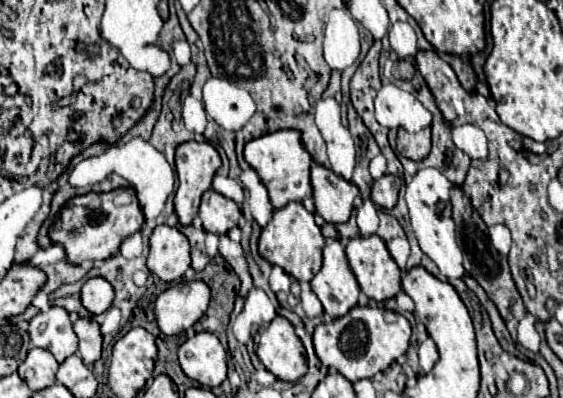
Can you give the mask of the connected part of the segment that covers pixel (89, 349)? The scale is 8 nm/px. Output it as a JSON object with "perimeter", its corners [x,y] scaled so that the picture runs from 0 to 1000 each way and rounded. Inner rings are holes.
{"perimeter":[[[140,796],[133,807],[133,837],[140,847],[140,897],[151,917],[165,917],[179,902],[179,832],[165,796]]]}

